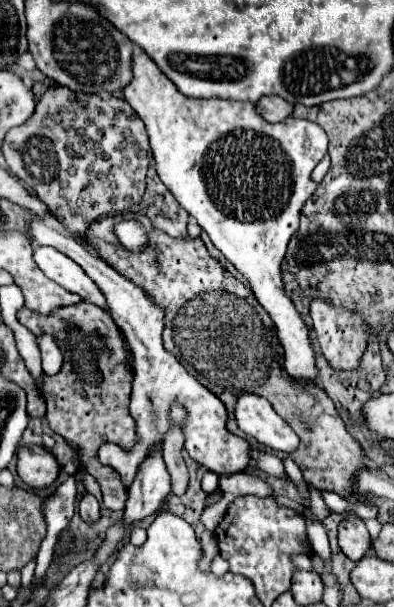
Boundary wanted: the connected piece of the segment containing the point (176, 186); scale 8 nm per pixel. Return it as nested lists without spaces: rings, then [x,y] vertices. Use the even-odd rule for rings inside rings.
[[[134,51],[134,79],[124,89],[126,101],[140,115],[146,125],[150,147],[154,155],[154,167],[160,181],[170,189],[176,201],[198,221],[208,233],[212,243],[224,253],[224,257],[250,281],[250,287],[260,305],[272,317],[278,339],[284,347],[284,367],[294,379],[316,379],[314,349],[308,337],[308,329],[286,297],[280,279],[280,263],[286,253],[290,237],[298,229],[298,217],[304,203],[316,191],[310,175],[328,151],[328,137],[324,129],[312,121],[288,117],[280,123],[264,121],[252,103],[230,99],[192,99],[182,95],[176,85],[152,63],[144,51]]]

